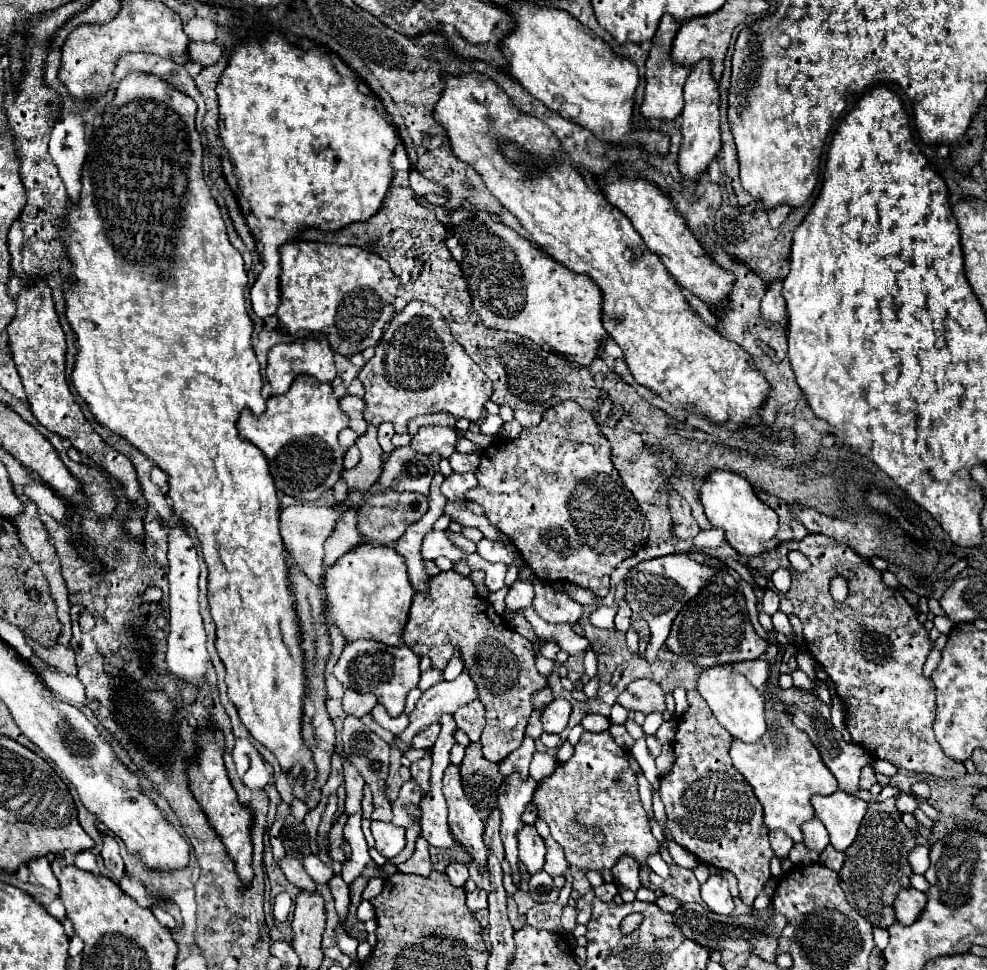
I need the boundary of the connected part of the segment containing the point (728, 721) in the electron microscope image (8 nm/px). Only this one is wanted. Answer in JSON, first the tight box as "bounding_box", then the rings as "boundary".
{"bounding_box":[697,665,767,743],"boundary":[[[715,665],[715,667],[705,669],[699,677],[697,691],[707,701],[713,715],[717,717],[717,721],[735,739],[741,739],[745,743],[753,743],[765,735],[767,721],[765,721],[765,701],[763,701],[761,693],[741,673],[733,671],[729,665]]]}

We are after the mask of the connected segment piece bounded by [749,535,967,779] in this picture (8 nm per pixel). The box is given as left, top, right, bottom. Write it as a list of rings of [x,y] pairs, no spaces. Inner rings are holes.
[[[807,535],[801,541],[781,543],[779,547],[767,551],[765,555],[753,557],[749,565],[757,567],[757,571],[765,579],[771,579],[771,573],[777,567],[785,567],[791,571],[793,583],[787,593],[777,591],[771,581],[769,581],[769,589],[773,589],[781,599],[779,611],[787,615],[795,613],[801,619],[803,637],[805,637],[809,653],[817,659],[817,663],[825,669],[825,673],[837,685],[837,695],[841,697],[845,705],[845,713],[847,713],[845,723],[847,723],[847,731],[851,733],[853,743],[861,745],[869,755],[877,759],[885,759],[899,769],[907,769],[915,773],[929,773],[943,779],[967,775],[963,763],[955,763],[943,753],[931,729],[933,719],[935,719],[935,685],[929,677],[923,675],[923,665],[931,651],[927,629],[917,621],[917,611],[905,601],[905,597],[897,589],[891,589],[883,583],[881,573],[877,569],[873,569],[865,559],[861,559],[853,549],[841,543],[835,543],[835,539],[825,537],[825,535]],[[791,549],[797,549],[809,557],[813,567],[807,573],[797,573],[789,565],[787,553]],[[837,573],[843,575],[849,583],[849,597],[843,603],[833,601],[829,595],[829,579]]]

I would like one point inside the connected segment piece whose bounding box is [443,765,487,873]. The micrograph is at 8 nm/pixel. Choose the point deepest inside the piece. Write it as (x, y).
(467, 827)

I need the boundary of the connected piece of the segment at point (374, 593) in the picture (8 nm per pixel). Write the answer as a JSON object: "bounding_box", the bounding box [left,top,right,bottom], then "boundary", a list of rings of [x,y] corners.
{"bounding_box":[321,543,415,645],"boundary":[[[361,543],[347,551],[325,569],[321,591],[327,619],[341,629],[347,641],[375,639],[385,645],[401,643],[415,591],[409,583],[407,567],[393,547]]]}

